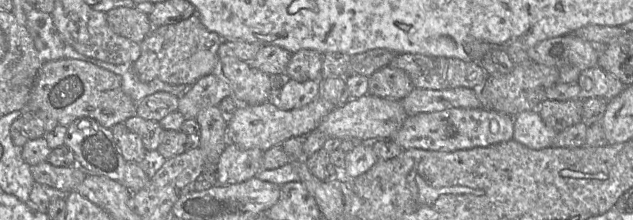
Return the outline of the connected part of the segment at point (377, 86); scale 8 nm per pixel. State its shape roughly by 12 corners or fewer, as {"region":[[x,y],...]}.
{"region":[[385,66],[368,94],[402,101],[415,88],[409,75]]}

